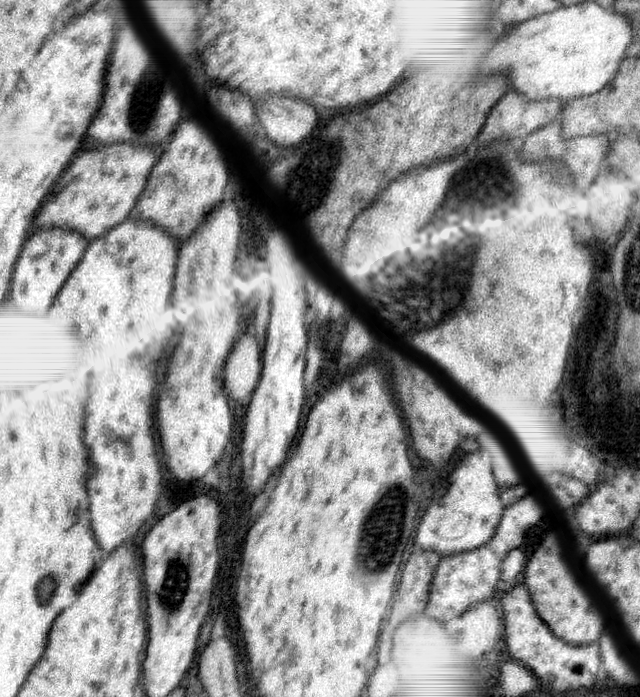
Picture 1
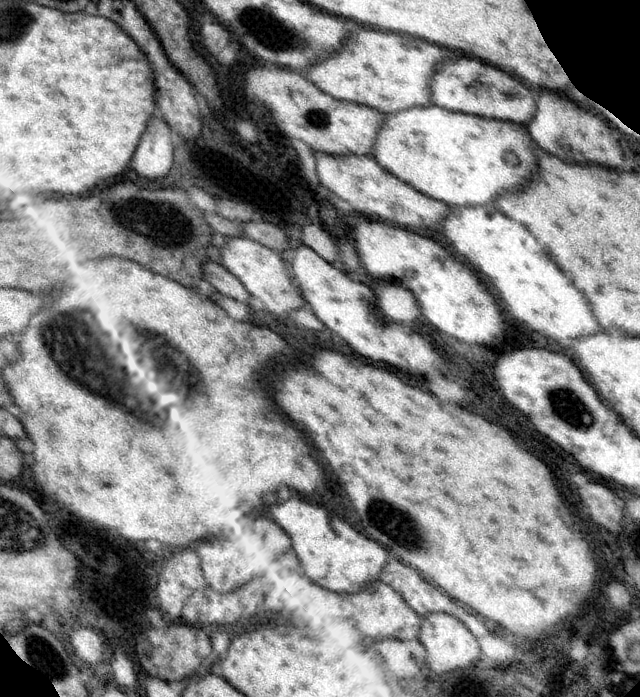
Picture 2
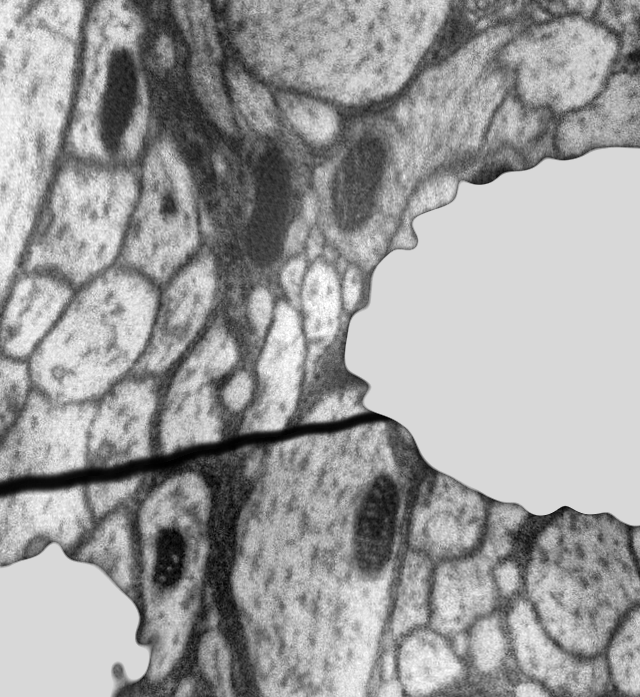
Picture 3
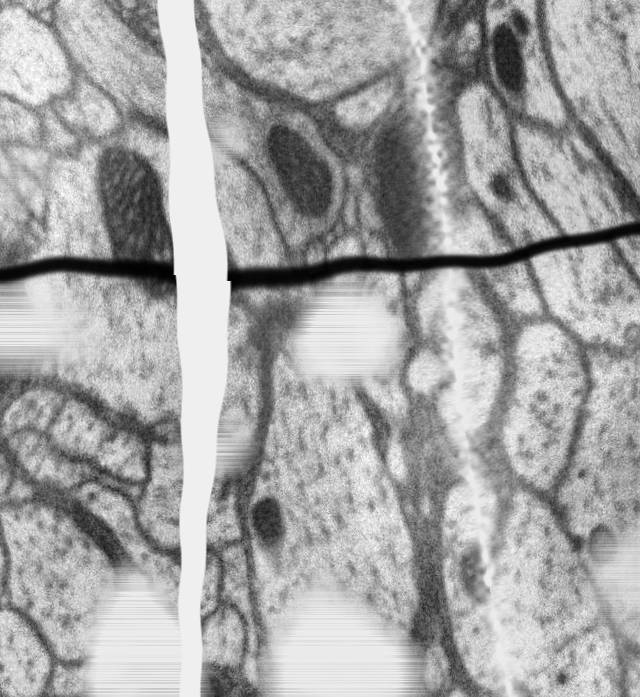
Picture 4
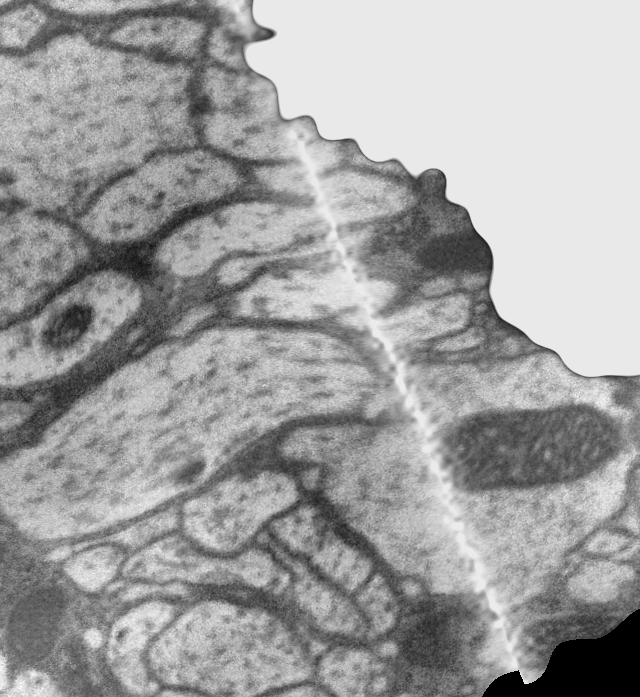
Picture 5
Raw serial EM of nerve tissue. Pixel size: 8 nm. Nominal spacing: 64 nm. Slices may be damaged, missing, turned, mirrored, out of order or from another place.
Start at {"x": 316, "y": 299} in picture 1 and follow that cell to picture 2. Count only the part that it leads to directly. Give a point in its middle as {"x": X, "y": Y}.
{"x": 262, "y": 271}

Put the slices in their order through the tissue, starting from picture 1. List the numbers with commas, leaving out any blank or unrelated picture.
1, 3, 2, 4, 5

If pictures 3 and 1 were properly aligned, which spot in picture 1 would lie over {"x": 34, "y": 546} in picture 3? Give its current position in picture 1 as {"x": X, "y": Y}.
{"x": 44, "y": 577}

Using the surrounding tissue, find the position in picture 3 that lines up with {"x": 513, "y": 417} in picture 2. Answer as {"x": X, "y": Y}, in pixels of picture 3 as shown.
{"x": 224, "y": 520}

